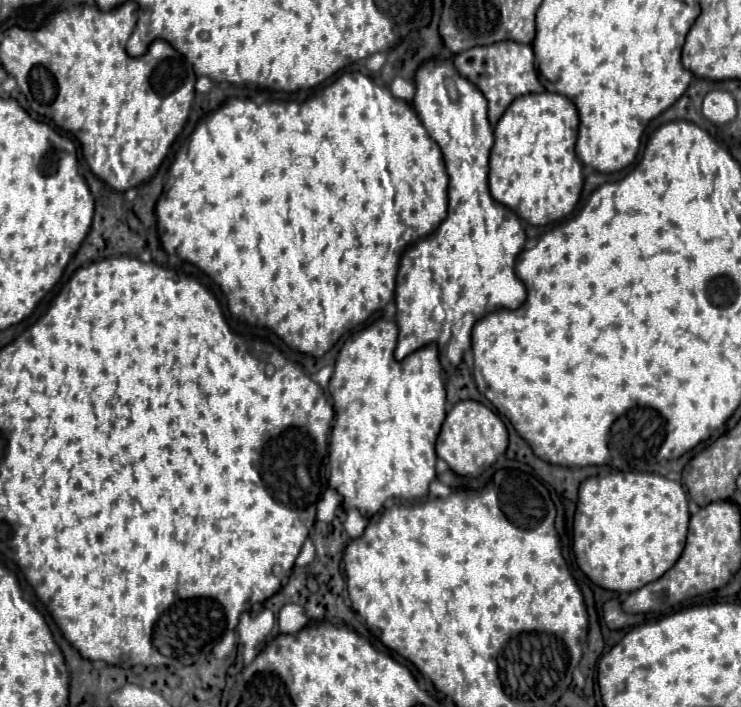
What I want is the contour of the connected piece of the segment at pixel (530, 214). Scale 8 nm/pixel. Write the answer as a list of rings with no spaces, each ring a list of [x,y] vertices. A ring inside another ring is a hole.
[[[530,93],[518,97],[494,127],[488,185],[492,197],[532,225],[550,225],[568,217],[584,187],[582,163],[576,157],[578,113],[568,97]]]

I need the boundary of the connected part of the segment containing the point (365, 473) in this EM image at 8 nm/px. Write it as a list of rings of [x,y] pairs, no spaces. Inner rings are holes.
[[[378,319],[370,327],[354,333],[352,339],[346,339],[346,343],[342,345],[338,359],[336,359],[334,375],[332,375],[330,385],[328,385],[328,393],[332,395],[334,407],[336,407],[336,419],[334,419],[334,429],[332,429],[332,437],[330,437],[330,487],[342,495],[342,509],[344,511],[358,509],[364,519],[372,519],[376,513],[380,513],[380,509],[384,507],[384,503],[388,499],[412,501],[412,499],[426,497],[430,483],[436,479],[436,459],[438,459],[436,457],[436,433],[440,433],[440,421],[444,421],[444,413],[446,413],[446,389],[444,381],[442,381],[442,367],[438,361],[438,349],[436,349],[436,345],[428,345],[424,349],[414,351],[410,357],[406,357],[404,361],[398,363],[394,359],[397,335],[396,323],[384,321],[384,319]]]

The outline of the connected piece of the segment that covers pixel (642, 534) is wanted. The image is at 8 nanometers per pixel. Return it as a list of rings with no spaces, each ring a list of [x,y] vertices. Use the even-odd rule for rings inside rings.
[[[616,471],[606,477],[590,477],[580,485],[574,515],[574,553],[578,567],[598,585],[610,591],[632,593],[660,579],[680,557],[688,535],[688,499],[680,483],[654,473]]]

